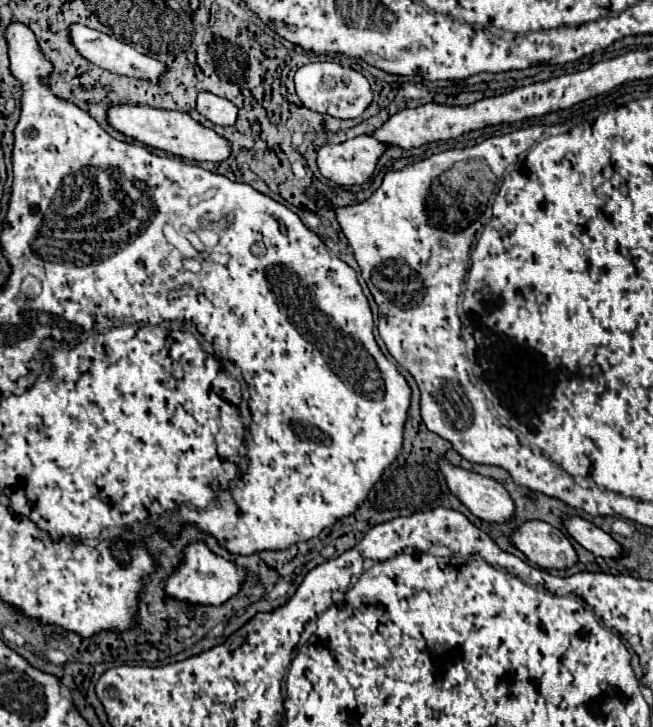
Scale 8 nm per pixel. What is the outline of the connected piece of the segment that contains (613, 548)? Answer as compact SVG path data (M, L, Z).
M575 516L571 520L565 520L565 526L569 534L589 552L601 558L619 558L621 556L621 544L615 542L607 532L597 528L595 524Z

